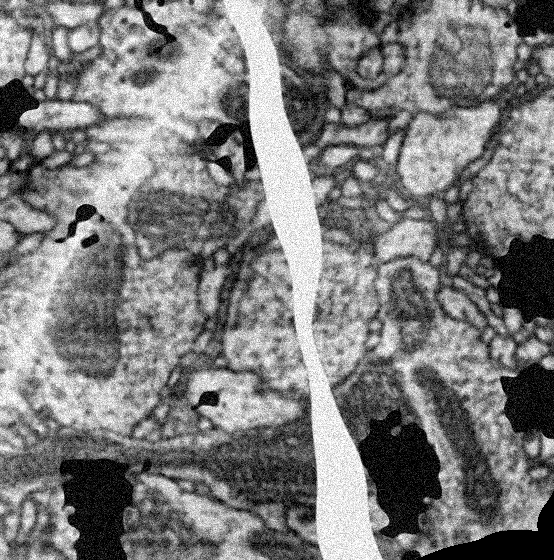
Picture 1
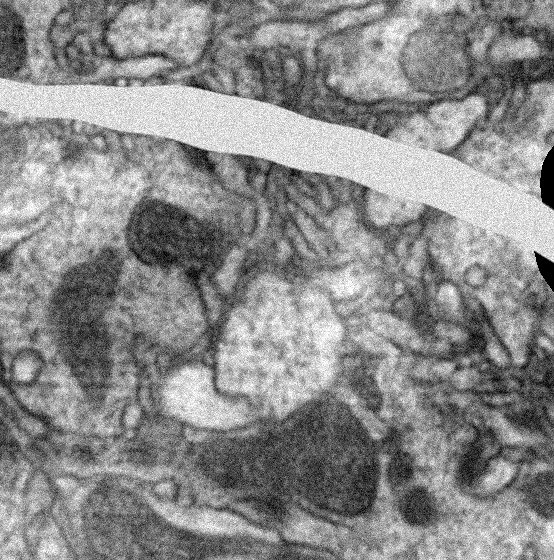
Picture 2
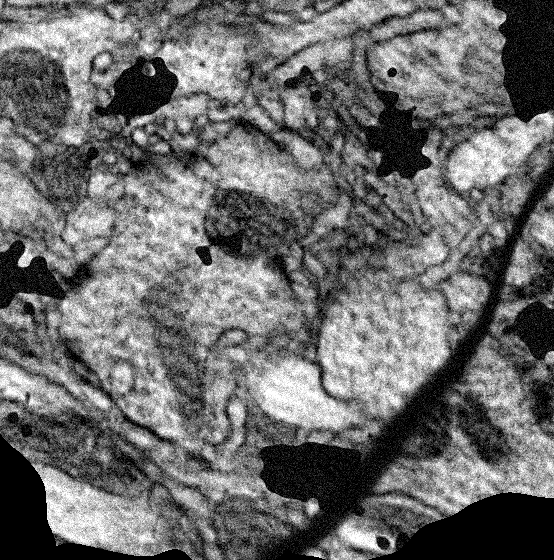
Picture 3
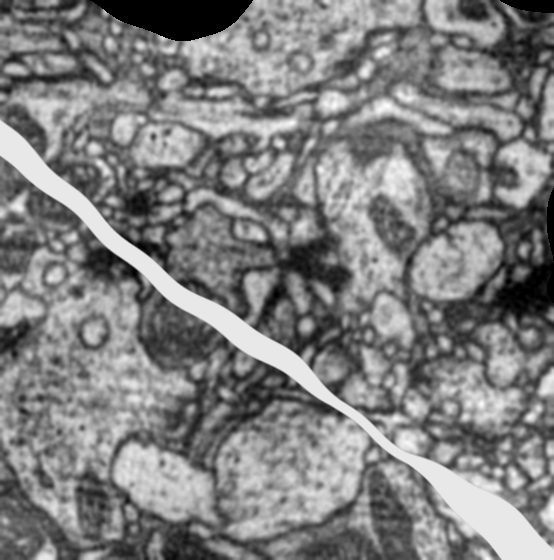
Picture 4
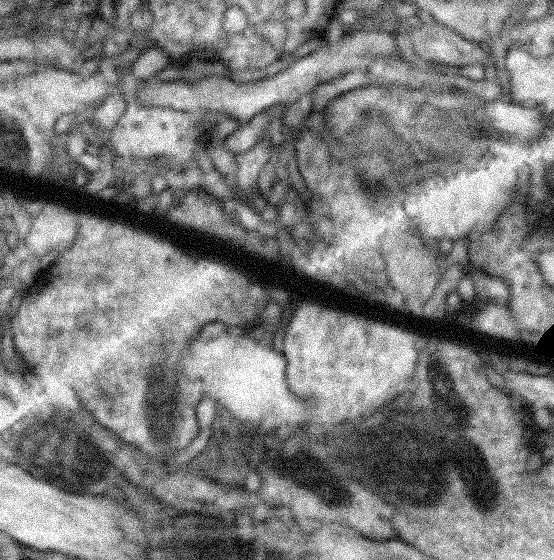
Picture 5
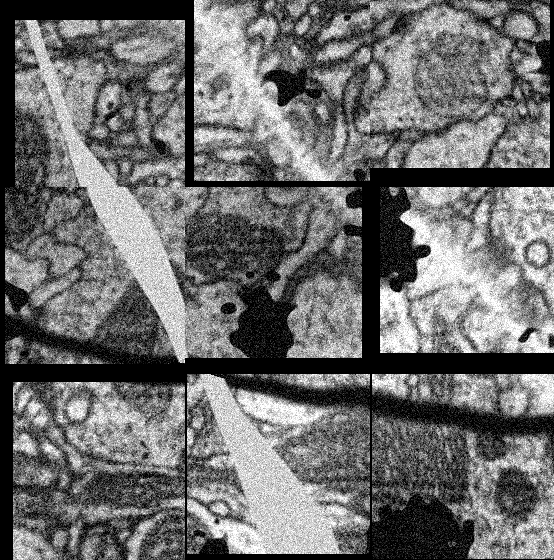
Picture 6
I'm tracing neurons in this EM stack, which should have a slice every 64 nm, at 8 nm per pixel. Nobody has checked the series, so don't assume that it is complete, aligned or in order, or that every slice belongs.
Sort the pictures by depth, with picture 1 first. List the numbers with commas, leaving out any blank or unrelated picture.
1, 6, 2, 3, 5, 4

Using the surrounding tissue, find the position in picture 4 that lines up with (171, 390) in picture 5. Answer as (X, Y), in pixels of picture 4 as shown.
(104, 485)

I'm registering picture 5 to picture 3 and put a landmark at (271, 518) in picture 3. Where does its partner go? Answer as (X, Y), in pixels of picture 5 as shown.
(218, 522)

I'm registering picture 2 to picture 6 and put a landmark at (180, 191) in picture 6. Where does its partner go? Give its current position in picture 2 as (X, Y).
(119, 162)

